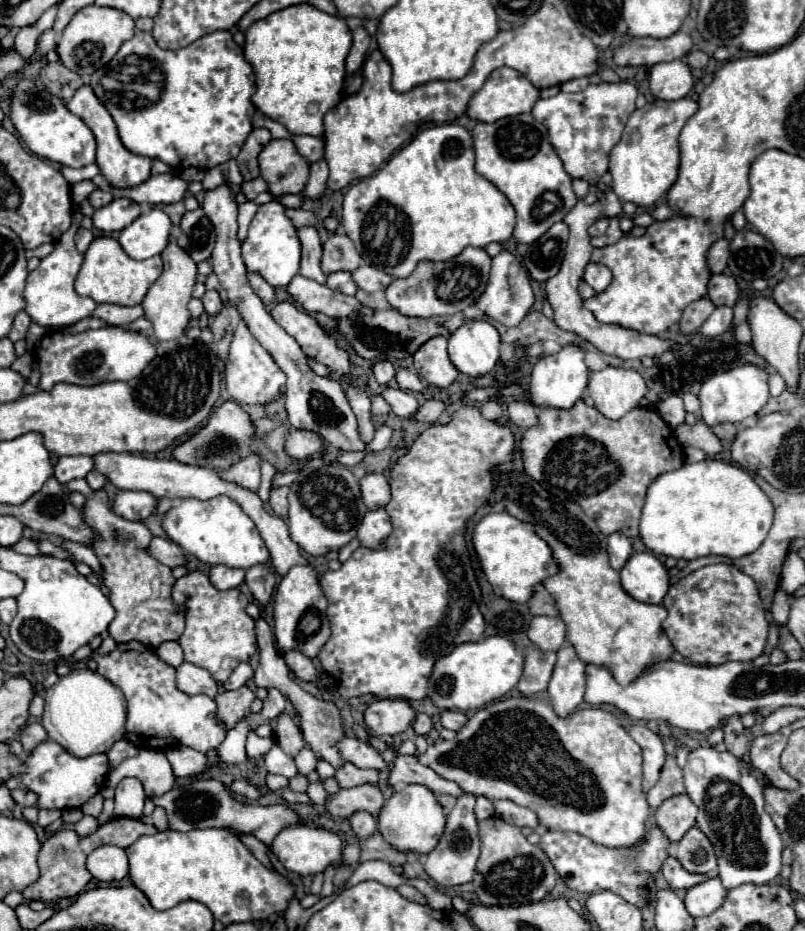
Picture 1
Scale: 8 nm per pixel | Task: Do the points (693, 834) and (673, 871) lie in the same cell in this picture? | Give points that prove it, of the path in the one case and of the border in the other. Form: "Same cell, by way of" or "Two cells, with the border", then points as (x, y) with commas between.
Two cells, with the border (673, 854), (684, 869), (692, 873), (706, 874), (712, 877)

